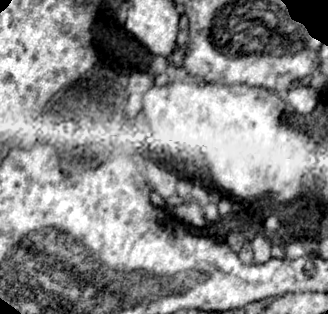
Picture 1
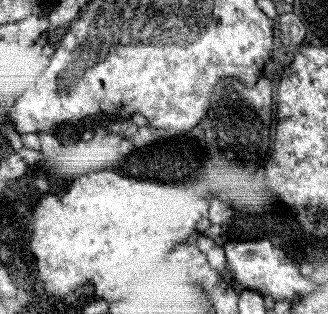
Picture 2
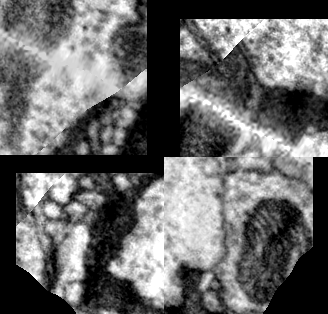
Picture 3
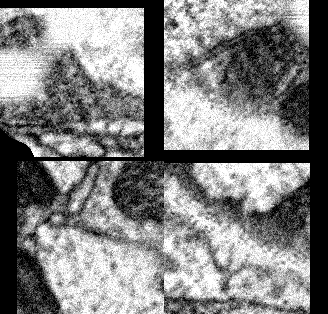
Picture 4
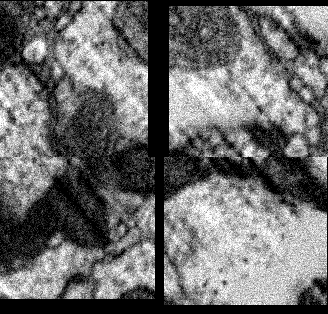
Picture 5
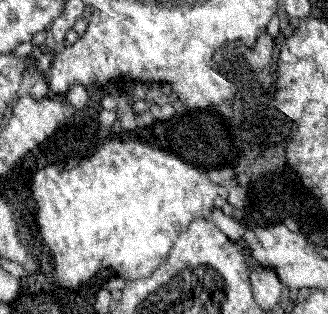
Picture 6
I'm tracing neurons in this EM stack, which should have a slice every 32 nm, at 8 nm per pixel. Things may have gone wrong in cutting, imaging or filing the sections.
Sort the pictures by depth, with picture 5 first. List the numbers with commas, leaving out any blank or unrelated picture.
5, 6, 3, 2, 4, 1

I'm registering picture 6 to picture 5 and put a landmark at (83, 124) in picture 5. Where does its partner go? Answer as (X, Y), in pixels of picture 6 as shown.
(241, 73)

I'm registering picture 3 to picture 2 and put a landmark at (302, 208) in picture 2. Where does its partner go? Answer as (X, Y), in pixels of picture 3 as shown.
(312, 87)

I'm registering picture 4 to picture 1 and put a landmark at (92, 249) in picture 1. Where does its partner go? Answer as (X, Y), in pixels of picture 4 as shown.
(73, 52)

